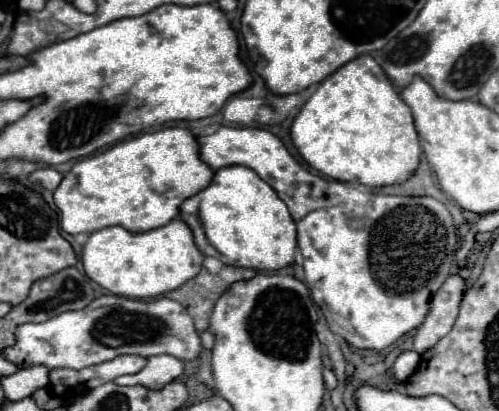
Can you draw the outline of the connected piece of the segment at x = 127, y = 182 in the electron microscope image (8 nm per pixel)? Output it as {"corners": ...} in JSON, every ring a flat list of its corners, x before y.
{"corners":[[185,128,145,132,75,162,53,192,61,214,61,228,67,234,91,234,109,226,123,226,129,232,149,232,165,226,177,216,185,198,209,186,213,172,199,160,197,140]]}

